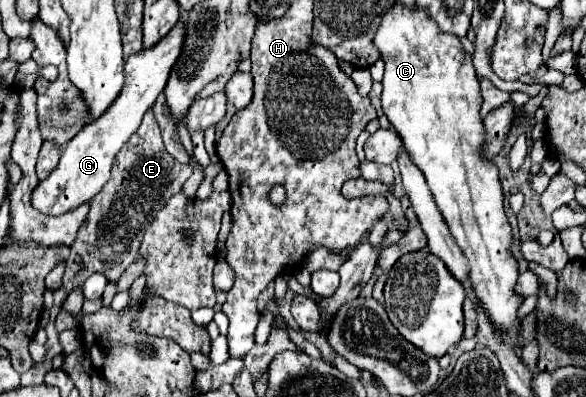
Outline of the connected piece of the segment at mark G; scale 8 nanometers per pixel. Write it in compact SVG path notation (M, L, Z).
M183 18L159 44L155 44L149 50L145 48L127 58L123 66L123 74L125 74L123 90L119 92L115 102L97 120L91 120L63 148L59 166L45 180L41 180L31 194L31 204L35 210L47 216L61 216L77 208L79 204L89 202L107 184L115 154L133 136L133 132L139 128L143 120L143 114L155 104L157 96L163 92L169 72L179 58L181 44L183 44Z

